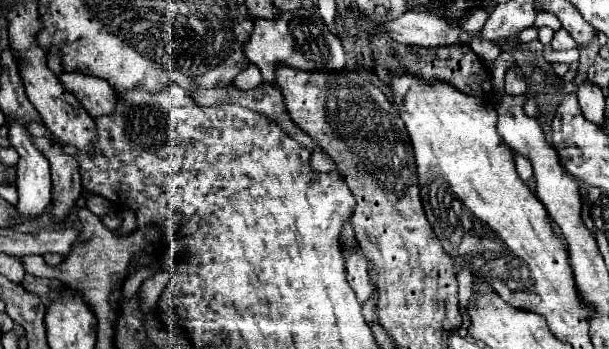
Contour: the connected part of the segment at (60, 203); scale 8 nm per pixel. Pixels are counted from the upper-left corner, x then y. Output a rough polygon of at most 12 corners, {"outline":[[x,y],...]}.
{"outline":[[42,120],[28,124],[48,156],[54,216],[62,220],[82,194],[78,160],[50,140]]}

